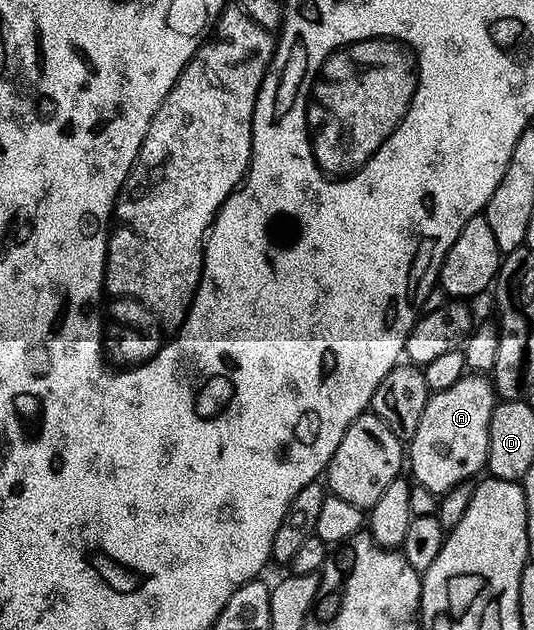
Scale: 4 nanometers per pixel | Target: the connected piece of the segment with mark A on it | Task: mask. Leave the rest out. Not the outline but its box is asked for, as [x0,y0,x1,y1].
[409,374,496,498]

